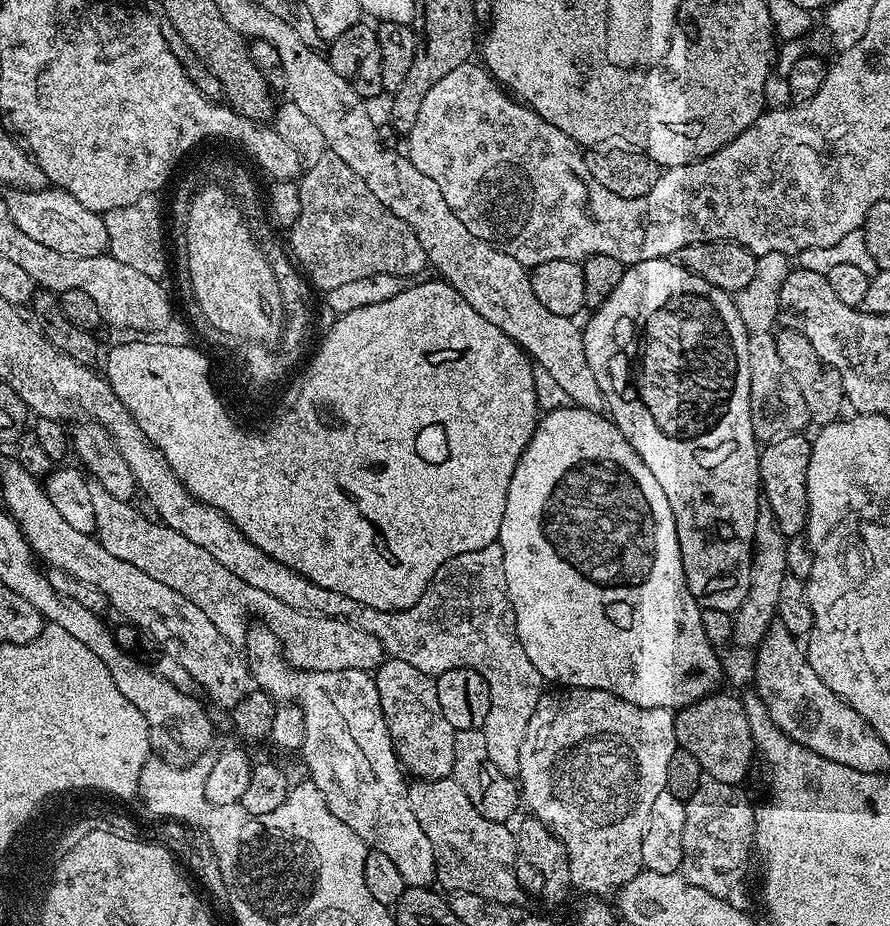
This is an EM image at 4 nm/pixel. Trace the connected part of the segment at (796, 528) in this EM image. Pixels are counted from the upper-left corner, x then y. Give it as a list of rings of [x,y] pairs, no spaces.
[[[797,434],[765,443],[760,448],[760,490],[763,503],[774,514],[776,525],[785,538],[799,536],[808,526],[806,470],[810,466],[812,441]]]

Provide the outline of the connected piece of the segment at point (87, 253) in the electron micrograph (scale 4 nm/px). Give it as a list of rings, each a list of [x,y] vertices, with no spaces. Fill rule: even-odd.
[[[45,186],[40,191],[12,190],[3,197],[10,218],[18,230],[30,234],[36,242],[58,250],[58,254],[70,254],[78,258],[103,256],[108,252],[106,222],[101,213],[86,210],[78,198],[55,186]]]

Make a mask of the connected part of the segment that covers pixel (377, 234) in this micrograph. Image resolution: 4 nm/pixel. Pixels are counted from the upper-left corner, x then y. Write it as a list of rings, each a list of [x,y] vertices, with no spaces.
[[[325,150],[299,181],[299,220],[290,230],[288,246],[309,284],[327,294],[357,278],[390,273],[414,276],[428,263],[410,226],[379,202],[366,182],[338,154]]]

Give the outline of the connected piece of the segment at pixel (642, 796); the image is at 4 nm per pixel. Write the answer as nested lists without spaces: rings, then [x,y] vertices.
[[[564,688],[557,696],[545,694],[541,696],[538,706],[534,706],[534,714],[530,714],[530,726],[526,726],[526,738],[522,738],[522,750],[518,754],[520,774],[518,787],[522,797],[523,807],[529,808],[531,815],[541,820],[564,845],[568,855],[568,869],[572,879],[573,889],[581,888],[592,898],[608,898],[617,890],[624,887],[630,878],[642,871],[642,842],[650,822],[650,812],[653,809],[654,798],[666,789],[666,766],[670,766],[670,758],[678,751],[676,743],[676,718],[666,708],[643,708],[634,706],[606,690],[593,688]]]

